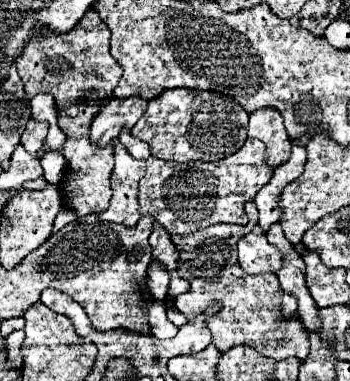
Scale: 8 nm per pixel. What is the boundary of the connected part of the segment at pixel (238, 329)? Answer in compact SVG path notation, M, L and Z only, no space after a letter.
M212 224L208 228L202 228L198 232L180 236L172 234L170 240L174 242L178 250L178 274L190 284L190 290L186 294L180 294L174 298L176 310L188 316L188 320L202 314L210 302L222 302L222 314L212 318L208 322L208 328L212 332L212 342L220 352L226 352L234 346L250 346L256 352L260 352L266 358L284 360L284 358L300 358L304 360L310 350L308 334L300 330L300 324L296 322L296 316L292 320L280 318L280 302L282 302L282 290L276 274L258 274L248 276L238 264L236 254L236 236L242 234L240 226L234 224Z

